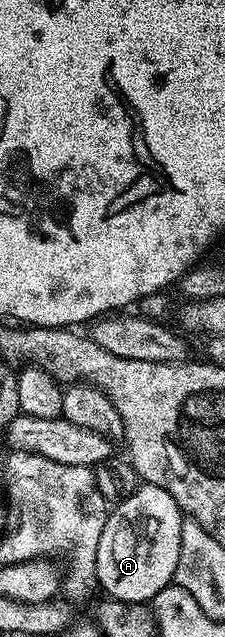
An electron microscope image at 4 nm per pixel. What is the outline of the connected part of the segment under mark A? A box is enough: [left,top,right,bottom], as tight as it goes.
[96,482,184,604]

